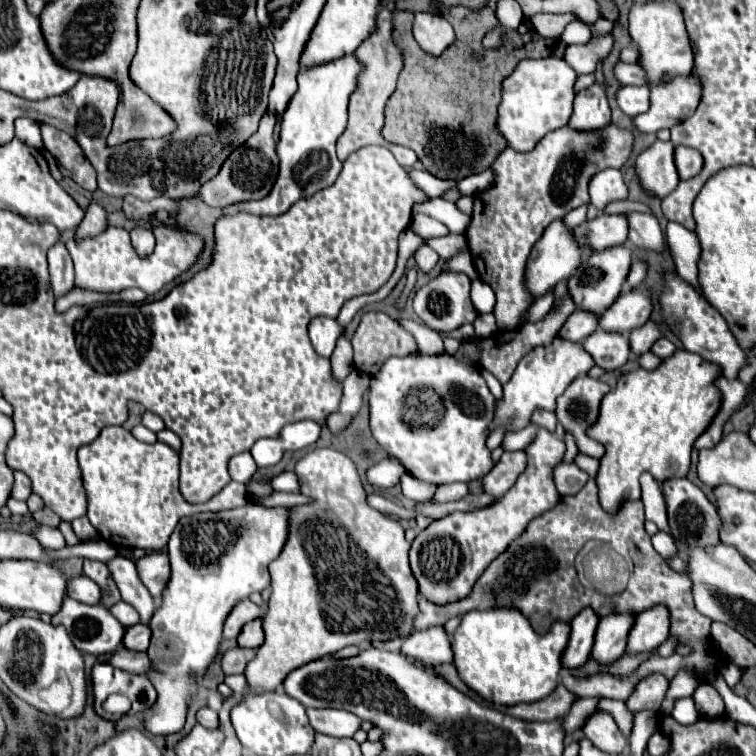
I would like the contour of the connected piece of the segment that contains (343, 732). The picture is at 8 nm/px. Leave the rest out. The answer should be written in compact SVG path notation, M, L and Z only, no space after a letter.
M308 708L306 712L308 712L310 724L316 732L336 736L336 738L352 738L360 730L360 724L362 724L362 720L356 714L344 712L344 710Z

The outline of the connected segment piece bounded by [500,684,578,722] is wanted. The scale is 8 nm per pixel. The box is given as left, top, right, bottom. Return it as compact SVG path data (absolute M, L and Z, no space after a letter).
M558 684L552 690L552 694L548 694L546 698L542 698L538 702L518 704L518 706L500 708L500 710L504 710L506 714L510 714L514 718L528 720L528 722L550 722L556 718L564 718L576 700L578 700L578 696L574 692L566 690L564 684Z

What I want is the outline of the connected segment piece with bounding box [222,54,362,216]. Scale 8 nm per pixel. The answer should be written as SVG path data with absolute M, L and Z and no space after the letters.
M352 54L314 68L300 70L298 92L292 96L288 110L282 114L280 140L276 144L280 170L274 182L274 190L262 200L238 202L222 208L222 216L238 212L250 212L256 216L278 216L284 214L296 200L310 198L322 188L334 184L342 170L342 162L336 158L336 140L346 128L348 96L356 88L356 78L360 70L360 62Z

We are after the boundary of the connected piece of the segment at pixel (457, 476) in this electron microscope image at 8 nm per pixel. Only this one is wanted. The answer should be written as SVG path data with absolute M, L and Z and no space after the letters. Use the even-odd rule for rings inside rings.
M404 356L404 358L388 358L378 374L372 376L370 382L370 428L376 442L394 458L402 462L408 474L420 478L424 482L434 482L438 486L450 482L470 482L474 478L486 476L492 470L490 450L486 448L486 428L494 418L496 398L488 390L484 378L478 368L472 364L458 362L452 356ZM420 390L432 390L436 398L440 398L442 408L434 412L428 408L428 400L416 400Z

